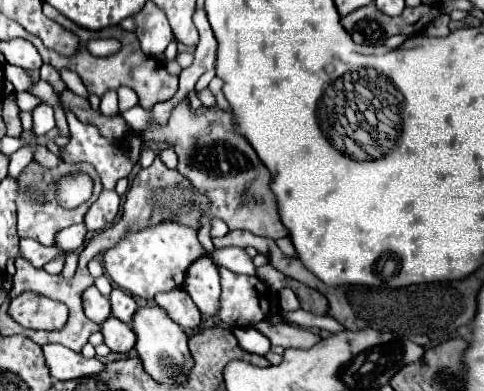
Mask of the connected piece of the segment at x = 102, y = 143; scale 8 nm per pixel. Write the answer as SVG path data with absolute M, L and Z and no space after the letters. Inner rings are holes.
M67 111L67 123L71 129L71 141L63 147L61 151L61 159L67 165L75 165L75 163L89 163L95 167L95 171L99 173L99 179L103 183L105 189L115 189L115 183L123 177L131 177L133 173L133 163L127 155L127 147L123 145L123 141L117 139L107 139L101 135L101 131L95 125L89 123L81 123L73 113Z

